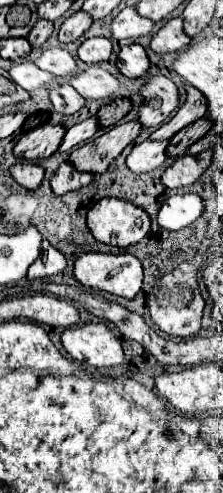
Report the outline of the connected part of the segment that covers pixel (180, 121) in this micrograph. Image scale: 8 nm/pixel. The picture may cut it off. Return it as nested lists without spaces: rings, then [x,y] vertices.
[[[187,86],[187,100],[185,100],[185,104],[177,110],[177,114],[169,122],[165,122],[163,126],[159,126],[149,138],[151,140],[169,140],[181,128],[185,128],[187,124],[203,118],[205,114],[207,114],[205,96],[199,90],[193,90],[193,86]]]

